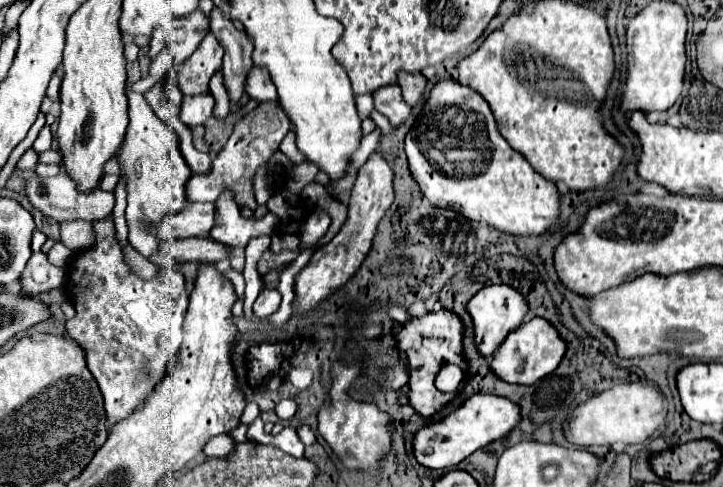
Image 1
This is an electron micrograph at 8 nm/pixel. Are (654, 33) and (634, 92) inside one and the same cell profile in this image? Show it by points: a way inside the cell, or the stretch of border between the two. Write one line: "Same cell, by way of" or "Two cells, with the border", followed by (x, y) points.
Same cell, by way of (645, 63)

